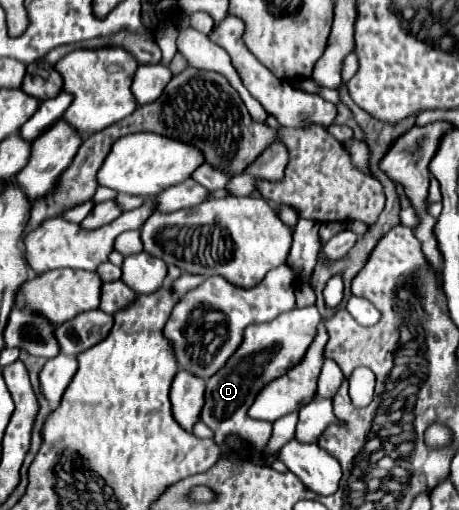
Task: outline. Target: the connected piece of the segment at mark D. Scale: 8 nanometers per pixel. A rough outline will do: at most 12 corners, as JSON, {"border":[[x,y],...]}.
{"border":[[317,307],[245,329],[205,379],[201,421],[217,443],[263,451],[273,423],[247,409],[263,385],[301,361]]}

